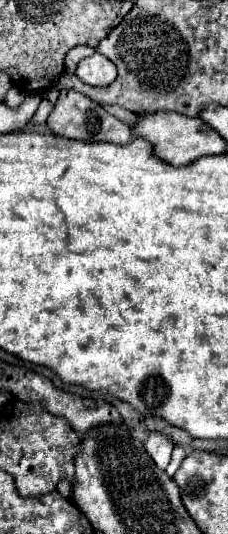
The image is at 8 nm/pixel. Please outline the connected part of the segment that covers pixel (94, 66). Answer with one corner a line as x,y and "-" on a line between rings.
95,53
95,55
91,55
79,63
75,75
87,85
107,87
115,81
117,67
107,57
103,57
101,53

